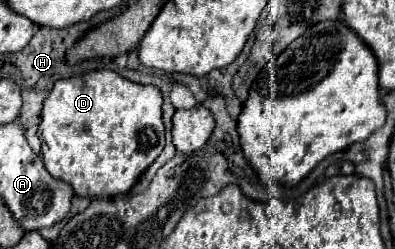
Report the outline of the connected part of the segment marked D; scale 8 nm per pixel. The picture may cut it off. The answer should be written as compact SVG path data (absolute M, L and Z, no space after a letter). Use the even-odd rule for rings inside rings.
M110 69L58 79L44 101L40 119L42 159L48 173L70 183L80 197L128 193L164 149L160 89L132 83Z

